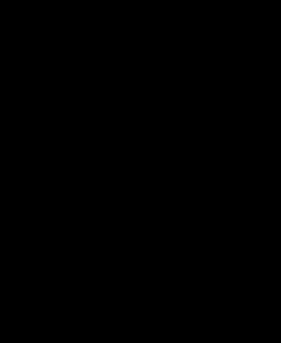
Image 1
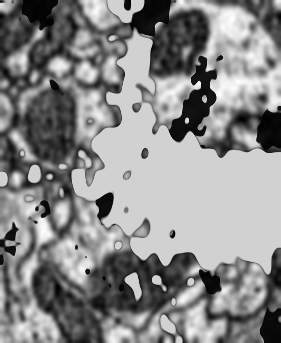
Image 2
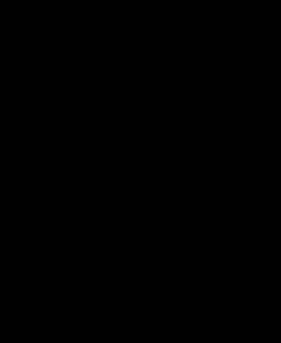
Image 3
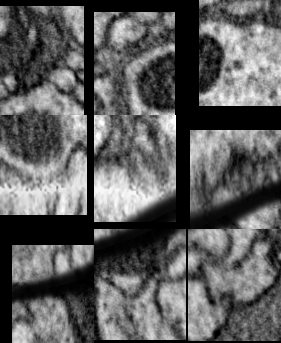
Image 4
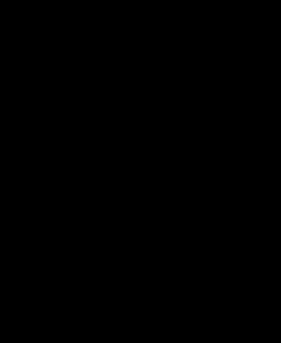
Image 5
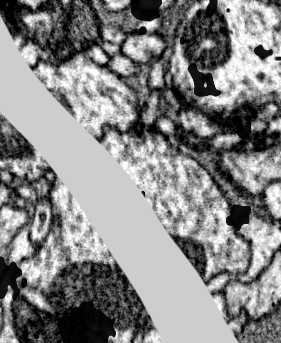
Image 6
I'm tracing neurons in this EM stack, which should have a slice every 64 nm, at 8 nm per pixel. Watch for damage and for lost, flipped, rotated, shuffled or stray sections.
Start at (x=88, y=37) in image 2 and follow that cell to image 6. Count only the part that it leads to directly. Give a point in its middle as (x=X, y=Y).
(x=111, y=35)

